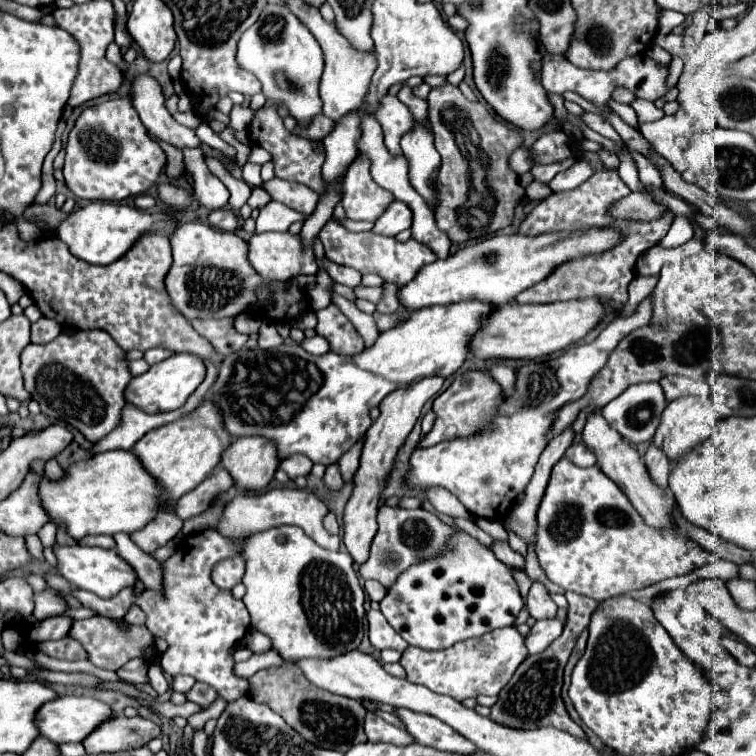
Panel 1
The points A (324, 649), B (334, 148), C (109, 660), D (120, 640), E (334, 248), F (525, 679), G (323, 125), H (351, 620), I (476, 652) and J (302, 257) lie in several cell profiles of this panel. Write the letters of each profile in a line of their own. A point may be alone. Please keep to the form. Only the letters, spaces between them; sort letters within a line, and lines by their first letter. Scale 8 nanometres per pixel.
A H
B
C D
E
F
G
I
J

